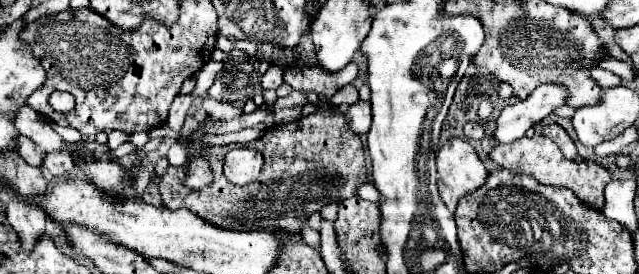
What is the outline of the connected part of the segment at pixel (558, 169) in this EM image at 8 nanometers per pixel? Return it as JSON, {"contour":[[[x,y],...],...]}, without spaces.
{"contour":[[[523,136],[517,142],[495,146],[489,156],[501,168],[507,168],[507,170],[513,170],[513,172],[519,172],[519,174],[529,174],[529,176],[533,176],[541,184],[569,188],[589,206],[599,206],[599,210],[603,210],[603,206],[605,206],[603,188],[611,180],[609,168],[603,168],[603,166],[599,166],[595,162],[581,162],[581,164],[577,164],[573,160],[567,160],[561,154],[559,146],[553,140],[549,140],[547,136],[533,136],[533,138]]]}

